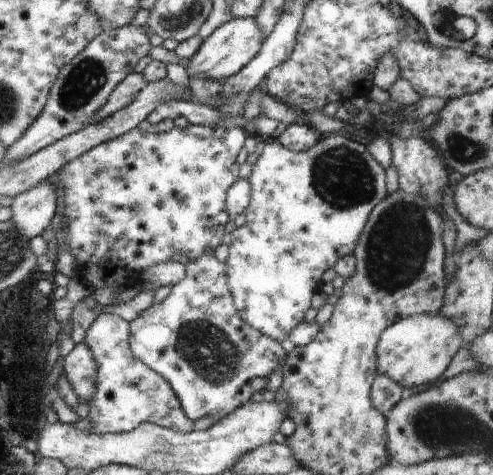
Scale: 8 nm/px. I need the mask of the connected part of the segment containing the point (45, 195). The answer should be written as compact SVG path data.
M51 180L42 181L38 186L18 194L10 206L12 226L16 226L28 240L42 236L42 232L57 223L57 200Z

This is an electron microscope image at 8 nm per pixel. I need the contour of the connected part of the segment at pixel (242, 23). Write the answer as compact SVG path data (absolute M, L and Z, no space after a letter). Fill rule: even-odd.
M234 18L218 26L210 36L203 39L198 52L192 56L186 72L188 78L192 76L206 76L216 82L224 82L227 78L234 76L239 70L247 65L262 46L264 42L262 30L258 28L255 18Z

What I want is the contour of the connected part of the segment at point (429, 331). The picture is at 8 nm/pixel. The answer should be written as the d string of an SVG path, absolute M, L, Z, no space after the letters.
M413 314L390 326L379 336L376 348L376 378L370 390L374 408L387 416L405 396L406 390L438 380L458 349L464 346L458 326L437 314Z

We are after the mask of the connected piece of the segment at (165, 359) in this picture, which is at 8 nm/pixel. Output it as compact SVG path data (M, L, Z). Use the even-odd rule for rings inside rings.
M200 256L200 258L196 258L196 260L189 260L185 265L185 270L186 276L184 276L178 284L172 286L170 293L166 298L164 298L164 300L162 300L162 302L151 305L149 308L144 310L140 316L136 316L135 320L129 322L130 350L132 350L132 354L136 359L143 362L148 368L150 368L150 370L160 374L164 380L171 384L174 394L176 394L180 401L180 406L182 407L184 414L186 414L190 420L199 420L204 416L212 416L222 420L224 416L232 414L232 412L234 412L236 408L240 408L242 404L250 402L250 398L252 398L254 392L260 392L266 389L270 376L276 372L276 368L278 368L280 364L284 364L288 348L285 345L276 342L273 338L268 338L268 336L262 334L262 332L254 330L253 326L248 326L248 324L244 322L244 319L238 316L238 312L236 312L234 303L232 302L232 294L230 294L230 289L227 285L226 263L218 261L215 256Z

